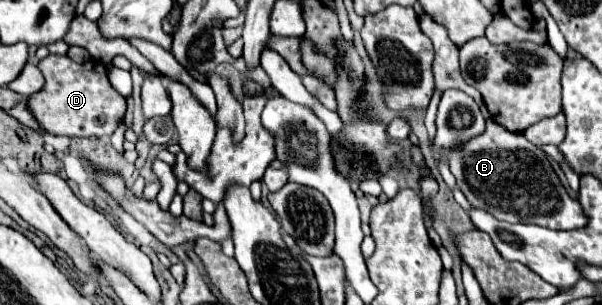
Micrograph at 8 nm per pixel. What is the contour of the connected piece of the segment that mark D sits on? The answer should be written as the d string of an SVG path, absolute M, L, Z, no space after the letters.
M49 55L41 59L39 69L45 75L45 87L37 95L29 97L29 109L33 111L33 115L37 115L37 121L47 133L65 137L109 137L115 131L121 117L125 115L125 99L111 87L107 79L107 67L103 63L99 63L97 59L75 63L67 55Z

